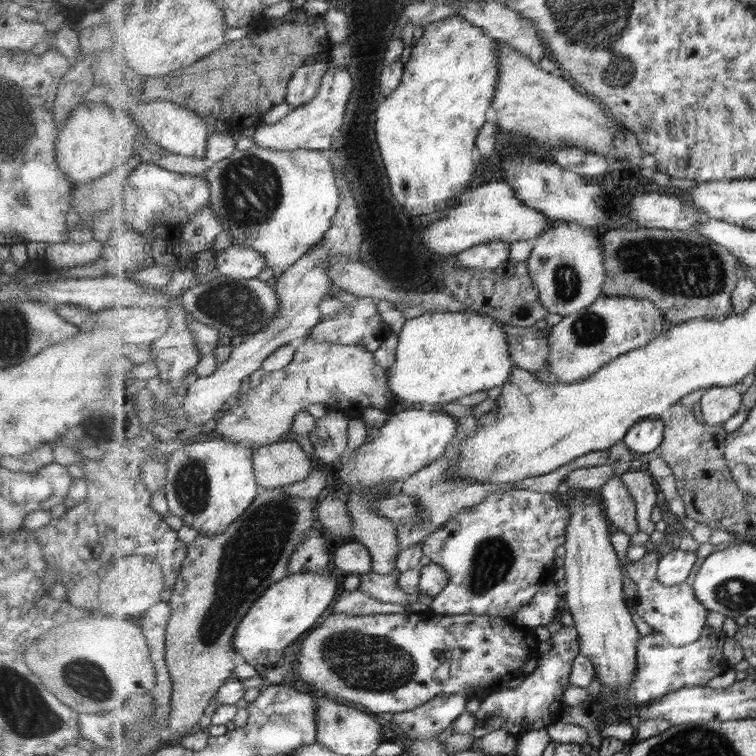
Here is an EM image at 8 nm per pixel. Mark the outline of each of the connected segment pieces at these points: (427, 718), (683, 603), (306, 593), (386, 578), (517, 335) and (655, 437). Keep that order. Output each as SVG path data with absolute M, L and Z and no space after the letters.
M463 693L443 695L411 712L393 714L393 722L413 741L433 739L467 712L467 702L469 698Z
M649 551L637 562L631 562L629 558L623 560L623 574L627 574L637 587L637 595L630 608L646 630L654 631L671 644L683 647L704 635L710 610L698 599L693 585L683 583L667 586L659 581L658 567L662 558L659 552Z
M332 568L325 573L293 573L272 584L255 602L242 624L239 624L234 638L235 649L251 665L262 664L268 667L279 662L289 644L299 640L305 632L317 625L321 614L327 612L327 608L337 598L341 585Z
M369 572L360 576L359 589L365 593L375 596L381 602L388 602L404 606L413 604L419 600L419 590L413 593L403 591L403 587L399 585L400 575L395 574L379 574L377 572Z
M503 323L510 341L511 359L519 368L543 371L549 362L549 336L535 326L523 327Z
M642 419L625 434L623 442L632 453L649 454L663 442L665 424L661 419Z

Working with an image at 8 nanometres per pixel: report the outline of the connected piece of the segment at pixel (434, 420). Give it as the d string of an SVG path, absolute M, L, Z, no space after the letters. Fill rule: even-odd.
M411 408L396 415L392 414L372 440L346 455L336 468L339 478L352 488L373 488L387 482L401 482L401 478L405 478L409 472L413 476L413 472L419 472L445 458L447 448L457 435L458 428L457 418L442 409L429 411Z

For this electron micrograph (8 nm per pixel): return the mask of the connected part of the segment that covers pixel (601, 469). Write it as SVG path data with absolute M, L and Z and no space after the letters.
M608 464L573 470L562 481L562 492L576 489L601 490L614 474L615 468Z

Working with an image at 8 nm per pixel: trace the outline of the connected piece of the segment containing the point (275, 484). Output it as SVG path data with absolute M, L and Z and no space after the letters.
M279 440L254 449L255 475L261 489L275 489L301 482L311 475L313 466L314 460L297 440Z

